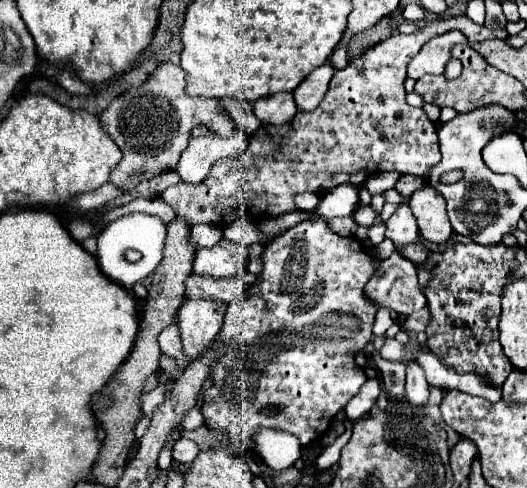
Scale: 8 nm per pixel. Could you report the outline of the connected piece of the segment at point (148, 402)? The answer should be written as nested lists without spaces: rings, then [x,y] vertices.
[[[163,385],[155,387],[151,393],[143,393],[143,397],[141,397],[141,409],[143,409],[143,413],[145,415],[153,415],[155,405],[159,405],[163,399],[165,399],[165,387]]]

